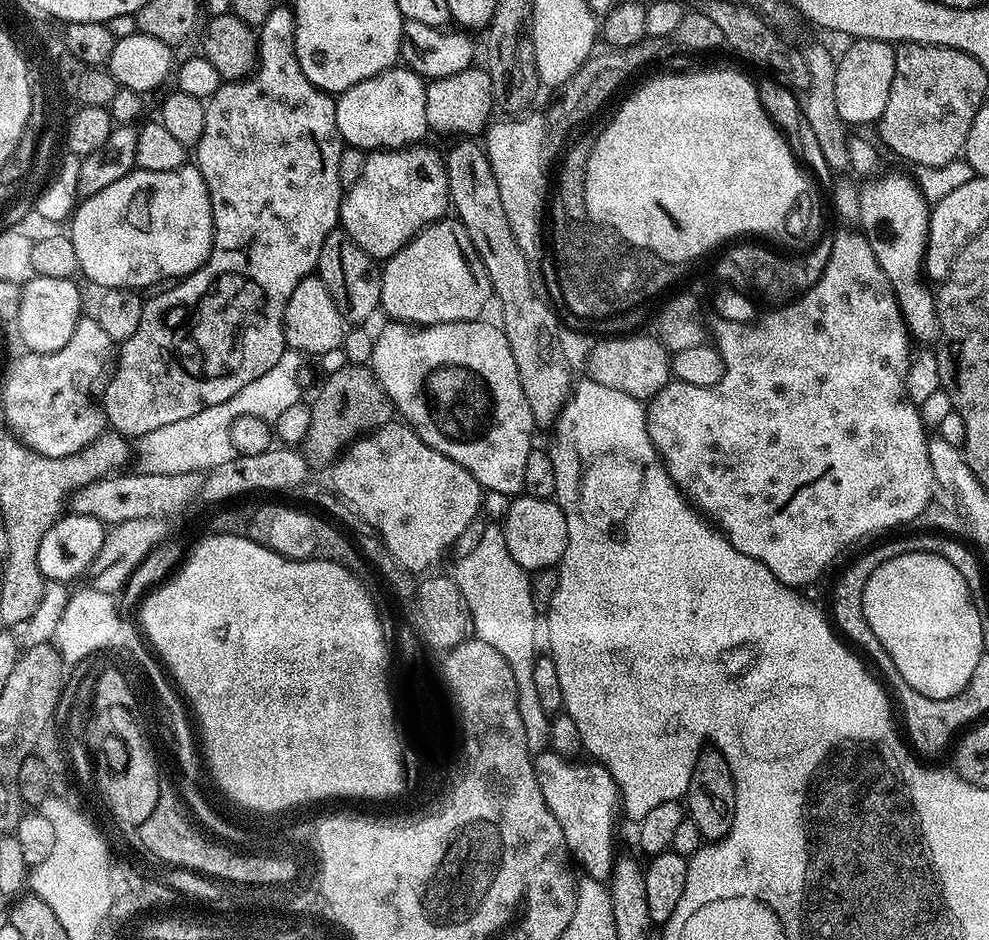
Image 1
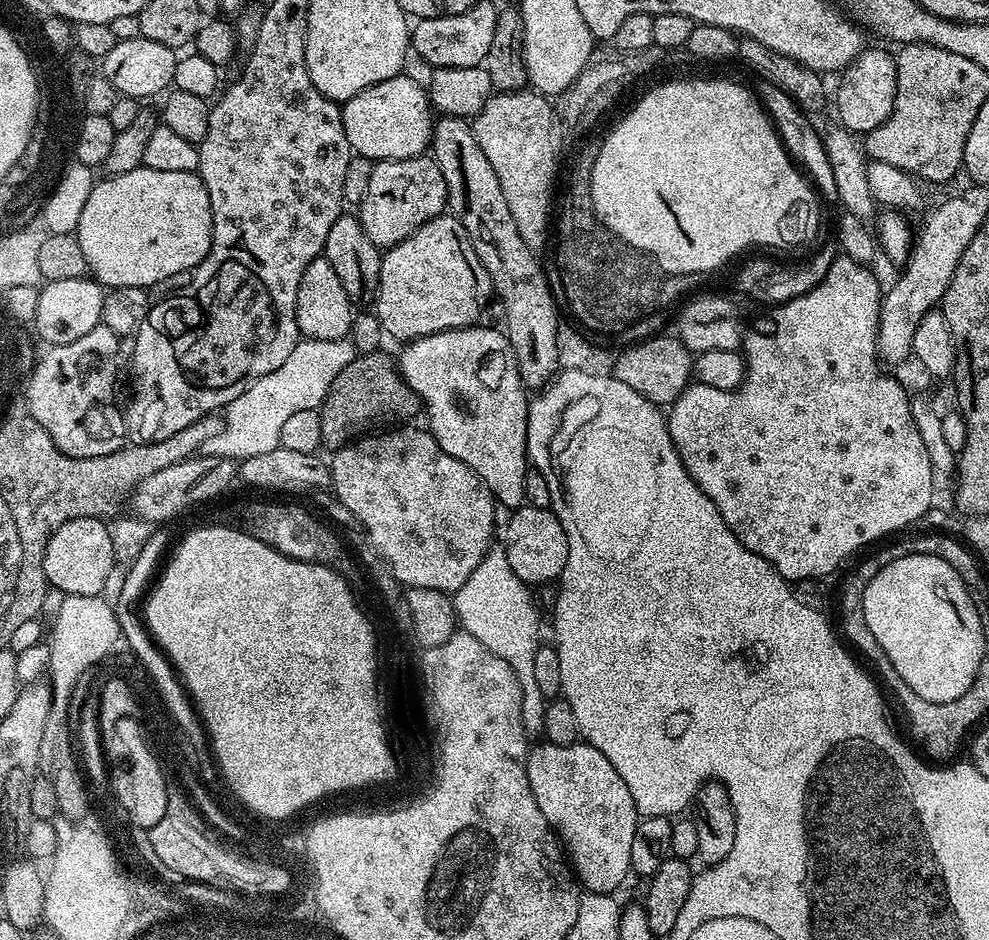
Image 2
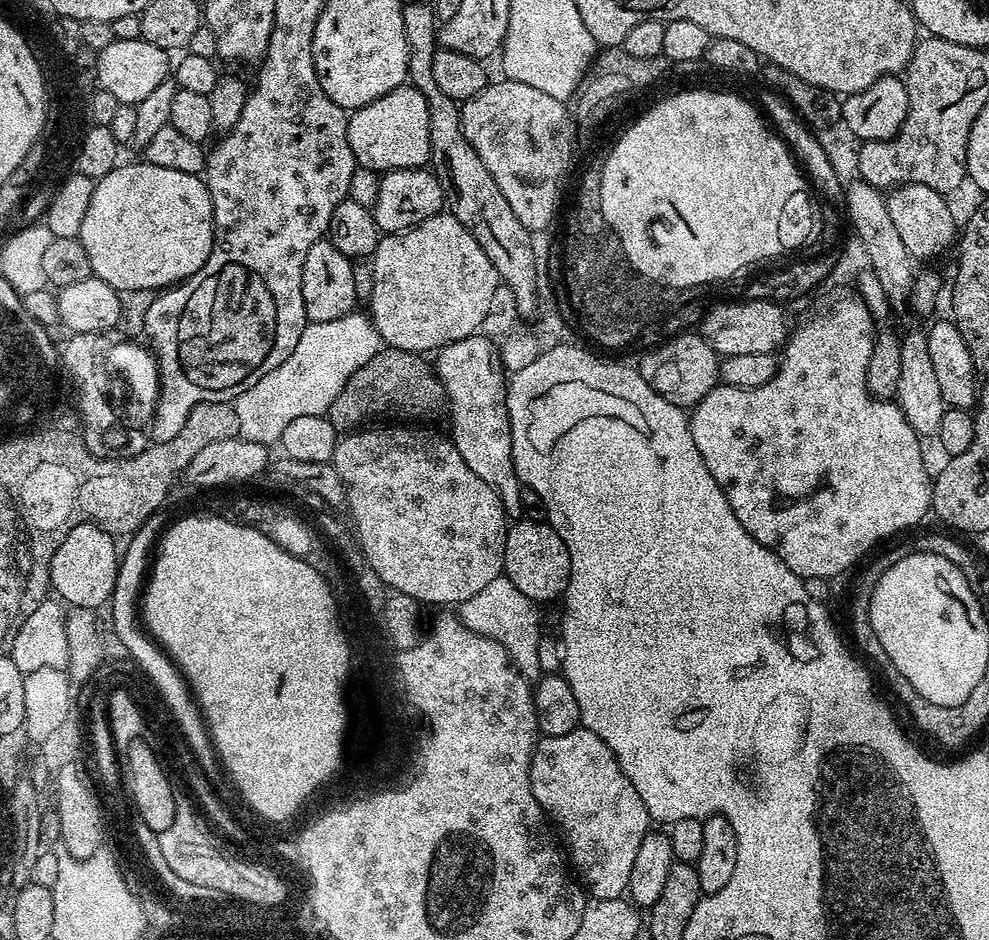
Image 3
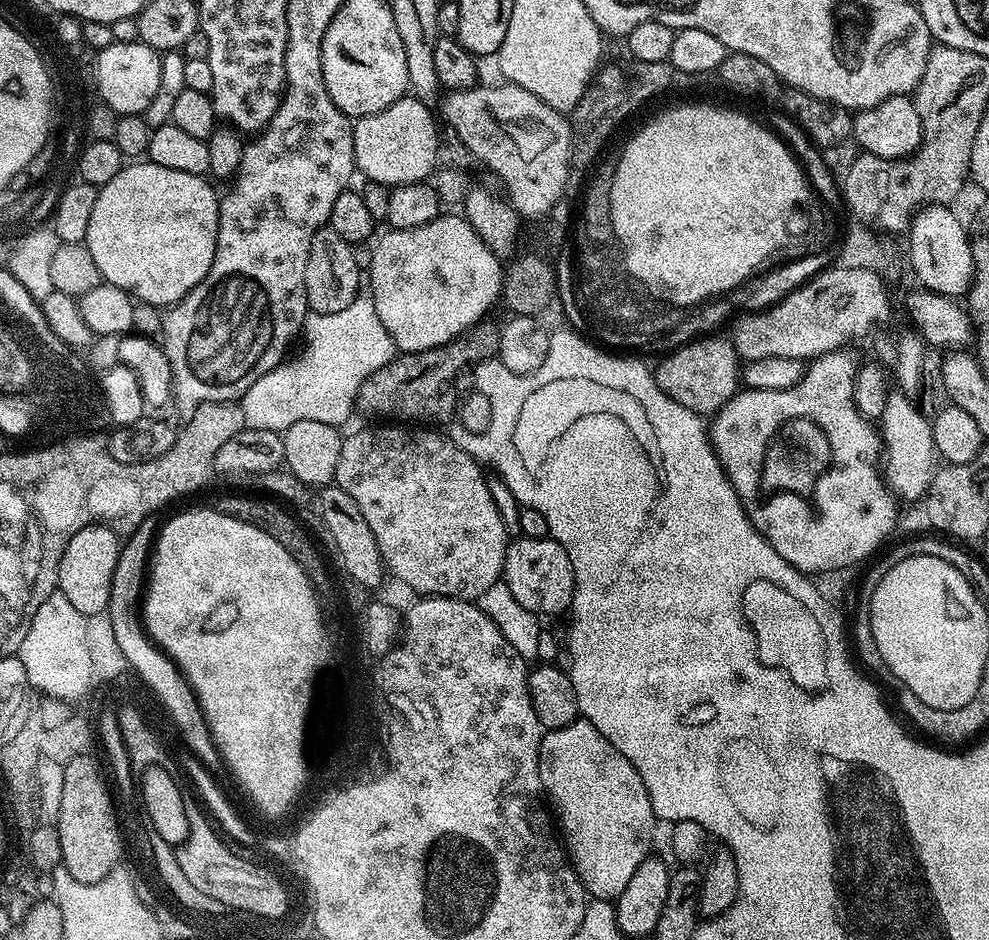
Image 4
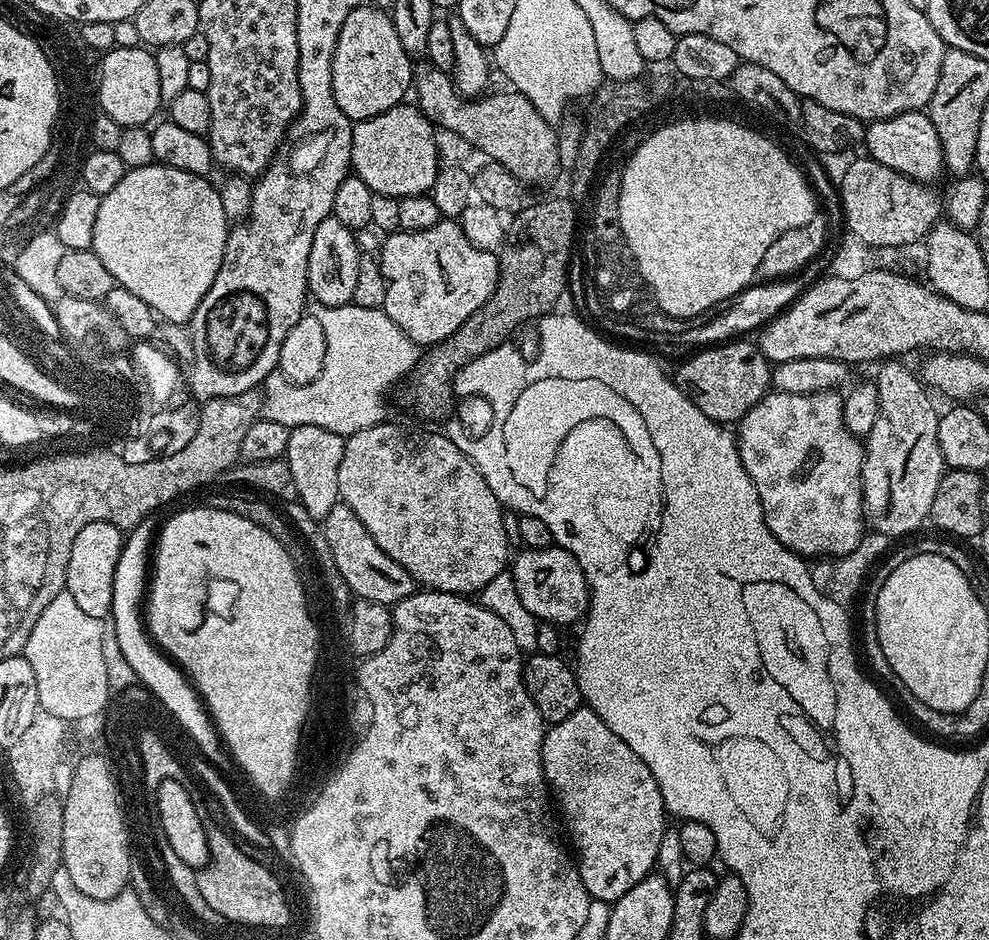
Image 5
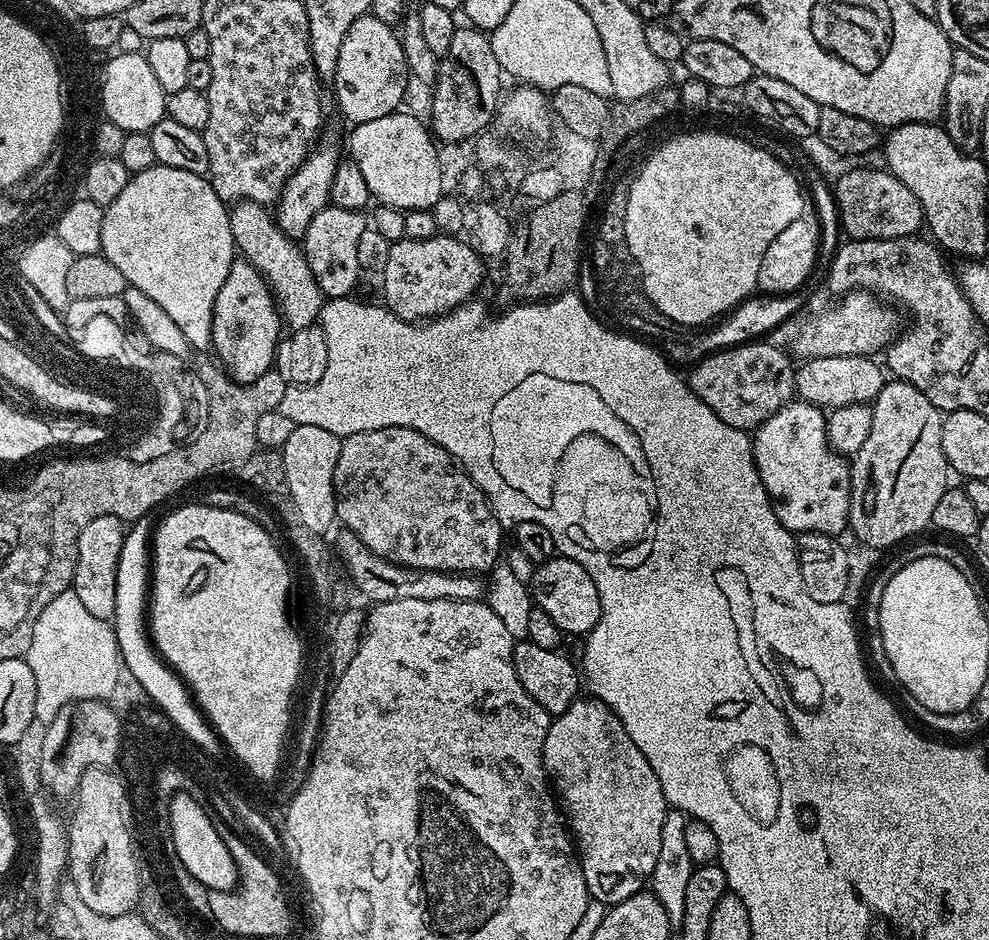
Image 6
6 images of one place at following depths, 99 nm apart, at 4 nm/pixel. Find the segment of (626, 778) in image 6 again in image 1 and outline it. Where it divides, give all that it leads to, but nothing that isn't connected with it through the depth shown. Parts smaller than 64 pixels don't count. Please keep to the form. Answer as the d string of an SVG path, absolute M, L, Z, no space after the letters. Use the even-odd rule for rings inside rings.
M551 750L537 755L534 760L538 790L550 806L550 814L558 818L566 838L568 855L584 867L583 875L589 880L607 881L612 874L612 826L618 816L618 789L614 778L595 762L580 764L562 759Z

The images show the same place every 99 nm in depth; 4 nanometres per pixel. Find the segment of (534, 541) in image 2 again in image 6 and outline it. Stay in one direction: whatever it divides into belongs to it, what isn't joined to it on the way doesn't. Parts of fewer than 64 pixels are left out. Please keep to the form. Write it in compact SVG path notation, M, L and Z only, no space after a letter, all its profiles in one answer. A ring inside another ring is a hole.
M562 555L551 556L546 562L531 569L530 593L535 607L546 610L561 632L569 637L580 636L591 632L592 627L600 620L600 595L594 578L578 562Z

